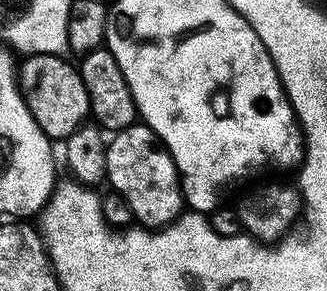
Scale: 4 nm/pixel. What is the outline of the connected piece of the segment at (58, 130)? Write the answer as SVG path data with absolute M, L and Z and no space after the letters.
M32 53L18 67L22 102L30 109L34 121L53 141L67 140L89 118L88 94L79 70L67 63L64 55Z

